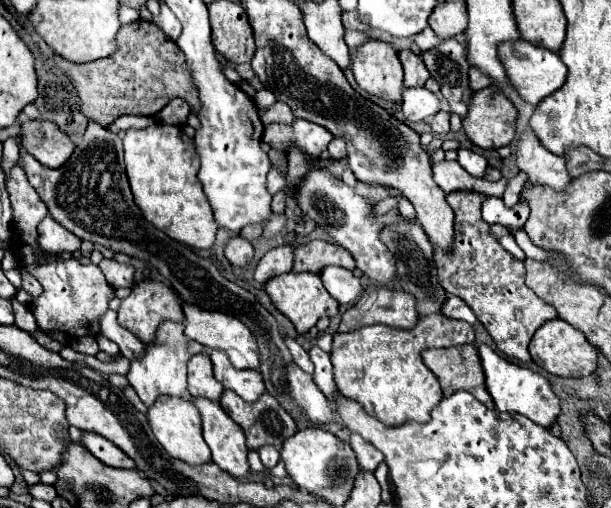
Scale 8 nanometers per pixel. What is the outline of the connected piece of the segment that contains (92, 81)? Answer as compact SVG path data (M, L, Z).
M136 20L122 28L124 30L116 34L118 48L108 58L74 64L56 56L56 64L66 72L78 90L82 114L105 128L120 114L154 116L172 98L186 100L196 114L196 108L200 108L196 84L192 84L192 76L188 76L184 52L176 48L176 42L166 38L156 24L146 20Z

